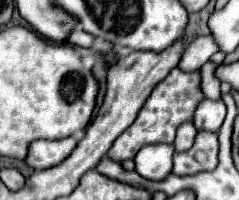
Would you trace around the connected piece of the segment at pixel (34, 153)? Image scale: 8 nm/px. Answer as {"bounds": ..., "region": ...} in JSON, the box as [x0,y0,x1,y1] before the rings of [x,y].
{"bounds":[24,134,80,170],"region":[[[80,134],[68,136],[68,140],[34,140],[28,146],[28,156],[24,162],[34,170],[46,170],[62,160],[66,160],[68,152],[74,150],[76,142],[80,140]]]}

